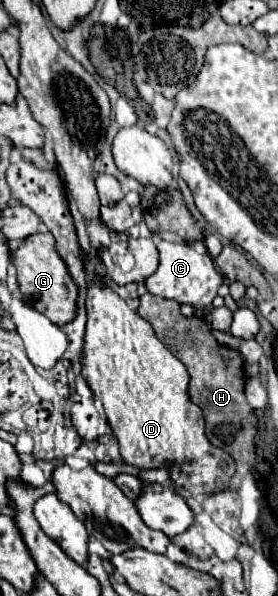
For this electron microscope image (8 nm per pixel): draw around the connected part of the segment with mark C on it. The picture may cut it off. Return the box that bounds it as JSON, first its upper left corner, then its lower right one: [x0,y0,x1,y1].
[146,238,222,308]

